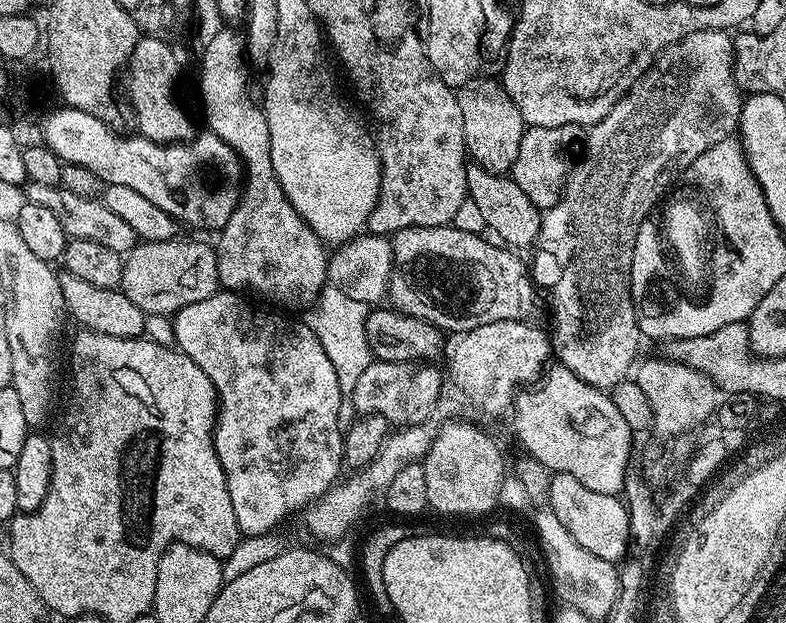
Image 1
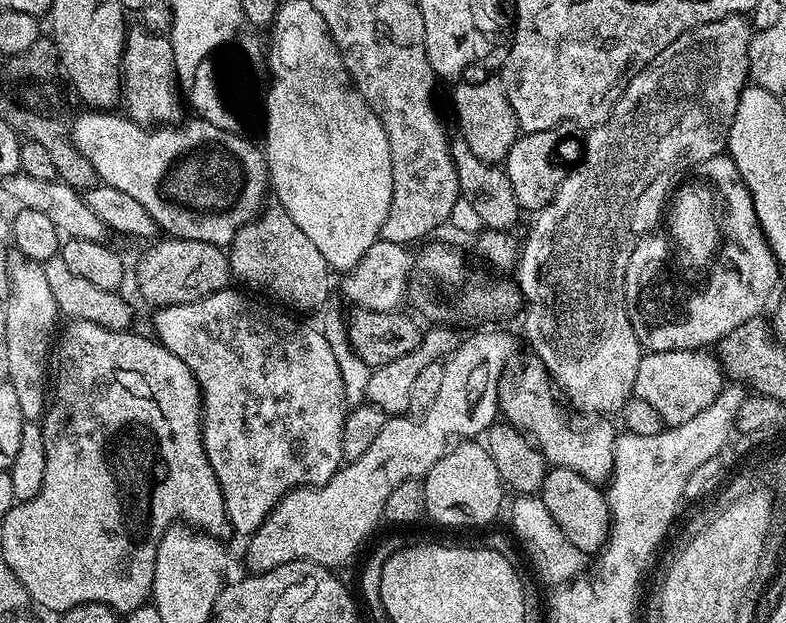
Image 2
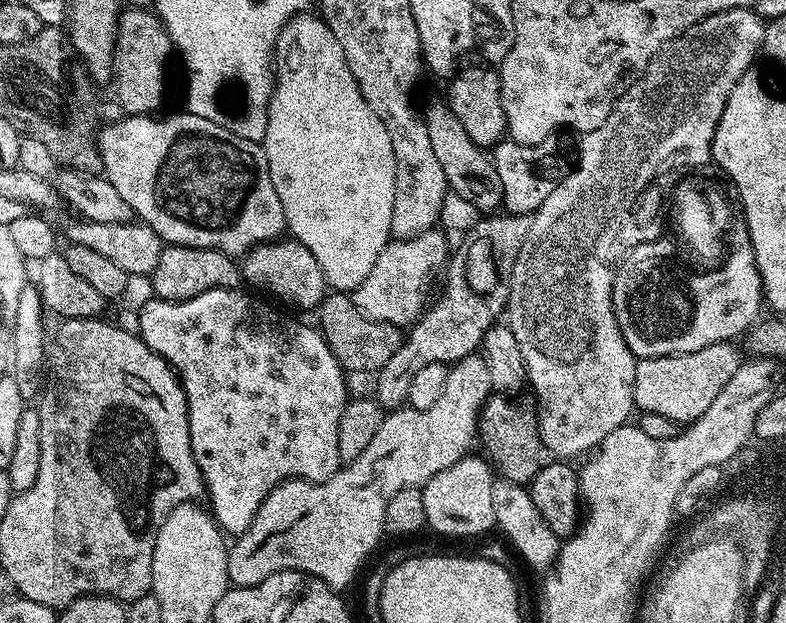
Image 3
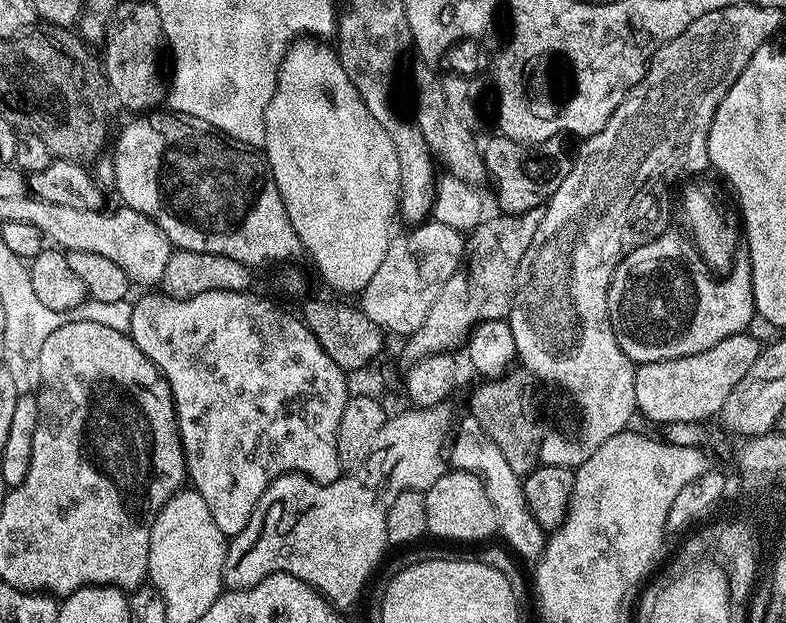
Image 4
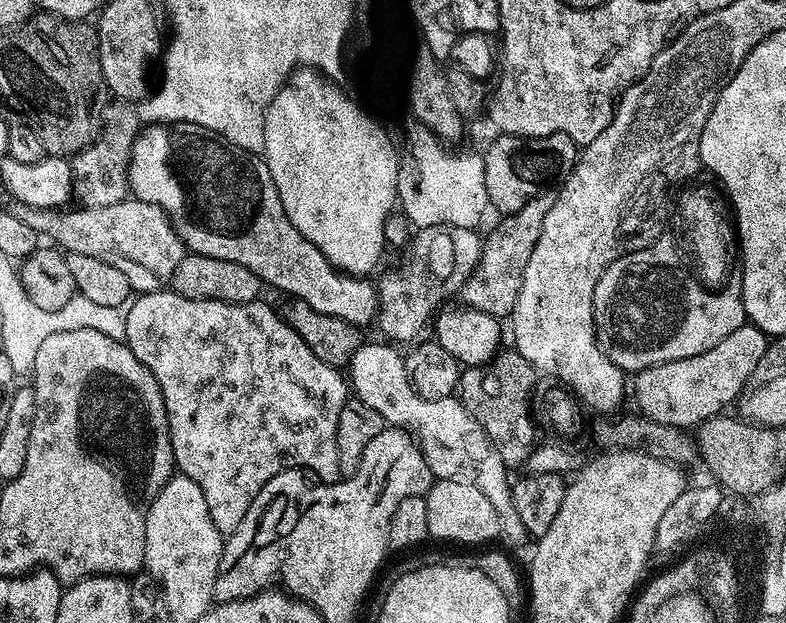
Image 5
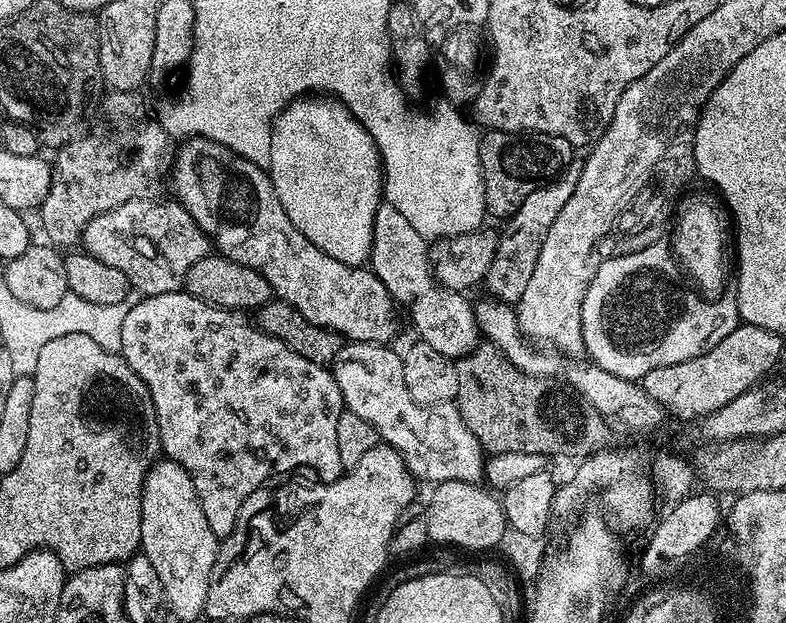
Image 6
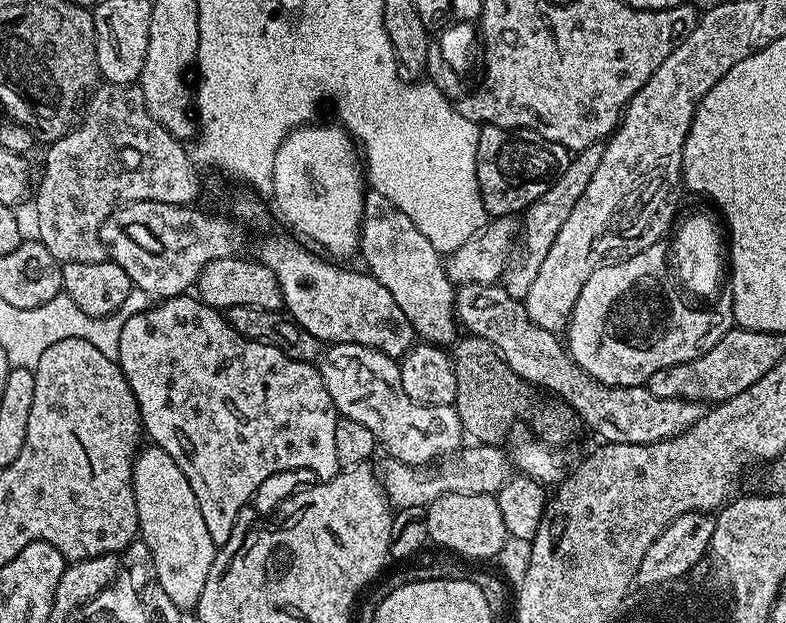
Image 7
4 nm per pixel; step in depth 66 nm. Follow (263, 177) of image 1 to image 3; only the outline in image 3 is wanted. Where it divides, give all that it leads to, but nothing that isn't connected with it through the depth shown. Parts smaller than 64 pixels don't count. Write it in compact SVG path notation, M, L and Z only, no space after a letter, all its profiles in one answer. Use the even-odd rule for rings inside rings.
M281 238L267 244L260 244L257 248L244 253L240 264L240 275L243 283L249 284L247 285L249 289L257 288L257 290L252 289L257 293L269 292L270 295L277 296L278 299L285 300L296 308L319 309L326 297L322 266L318 266L314 254L310 254L306 246L302 246L291 238Z

